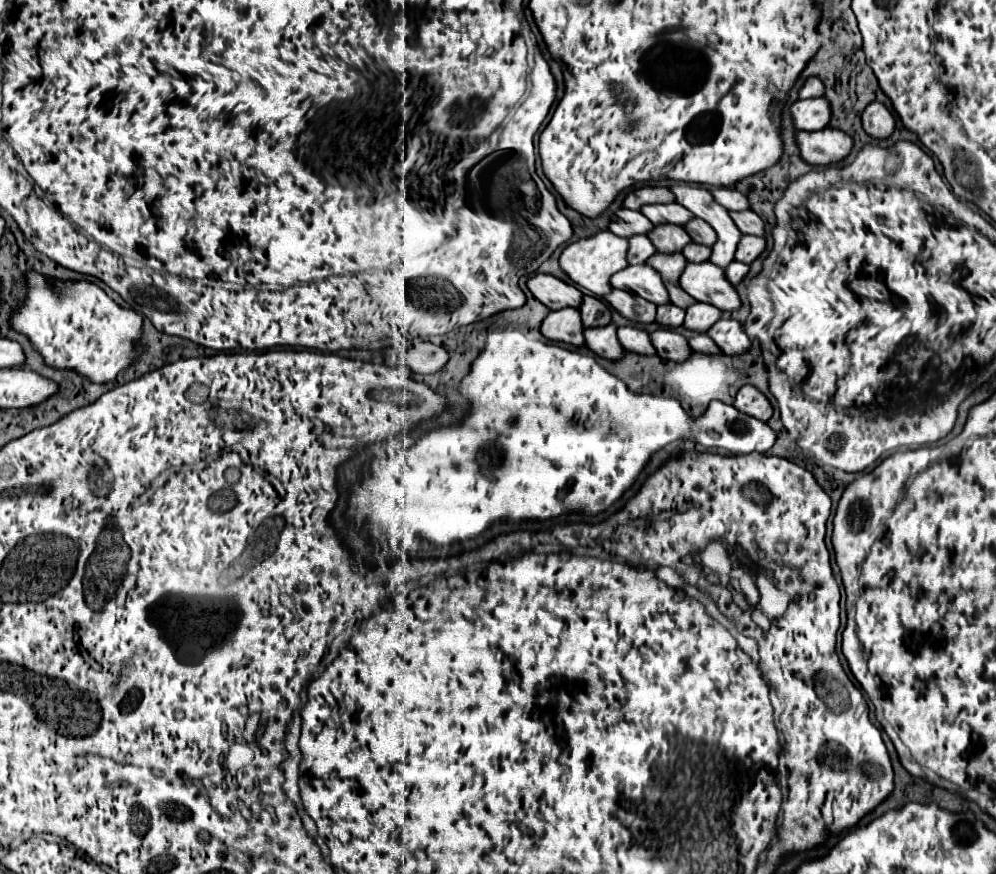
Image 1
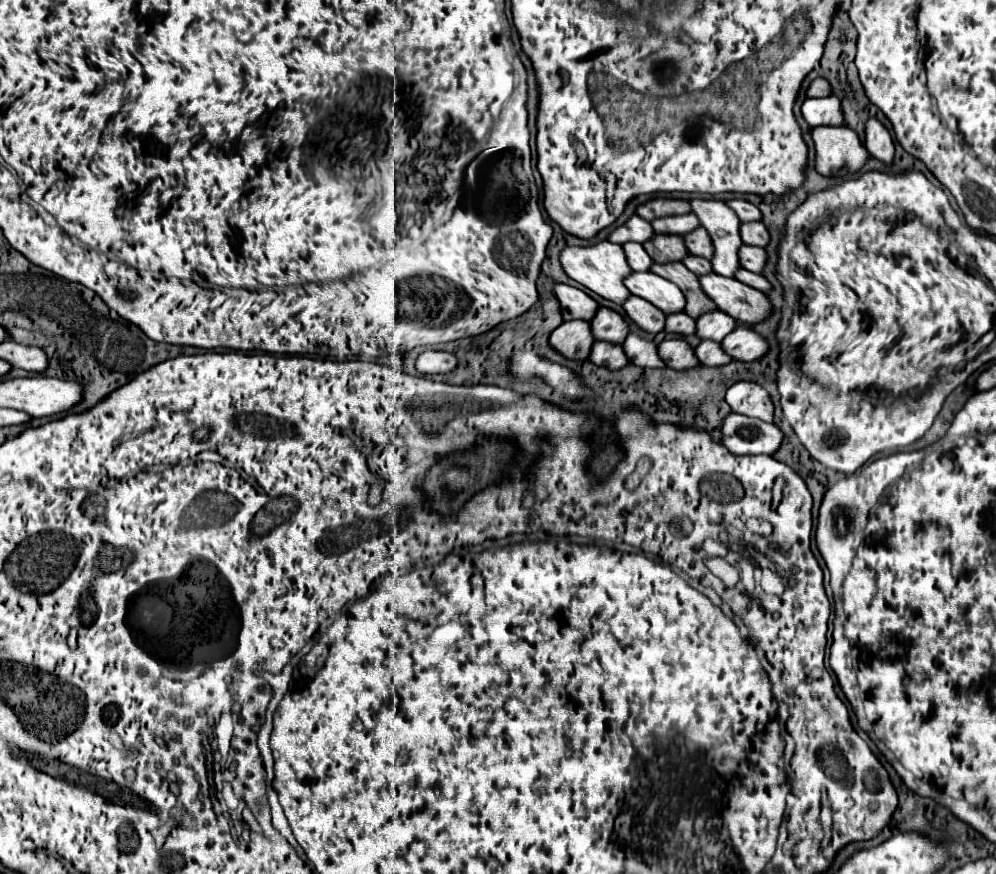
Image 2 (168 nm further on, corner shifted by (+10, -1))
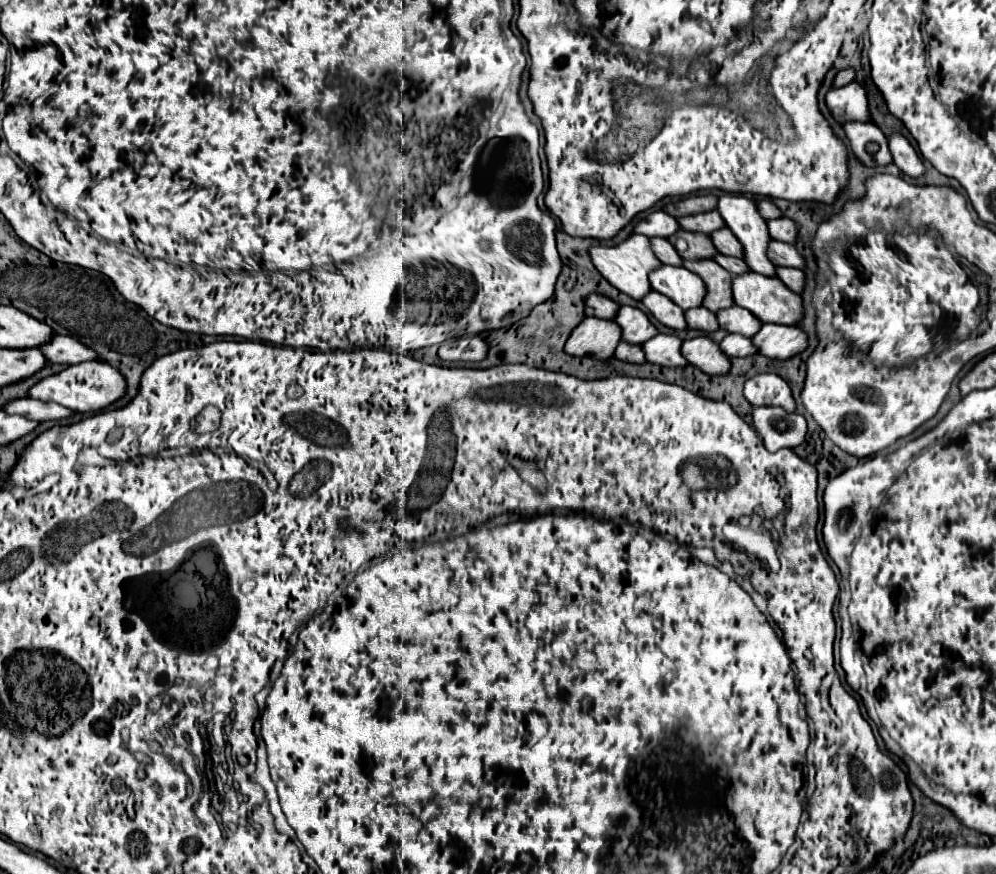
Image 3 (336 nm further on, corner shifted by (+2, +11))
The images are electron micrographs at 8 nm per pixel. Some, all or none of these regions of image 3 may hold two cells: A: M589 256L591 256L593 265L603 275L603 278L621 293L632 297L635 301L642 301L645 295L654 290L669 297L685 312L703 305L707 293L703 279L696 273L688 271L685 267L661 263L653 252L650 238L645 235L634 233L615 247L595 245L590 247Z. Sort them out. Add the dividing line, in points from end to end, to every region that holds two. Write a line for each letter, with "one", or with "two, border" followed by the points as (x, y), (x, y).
A: two, border (663, 265), (659, 268), (656, 267), (648, 275), (648, 281), (652, 289)

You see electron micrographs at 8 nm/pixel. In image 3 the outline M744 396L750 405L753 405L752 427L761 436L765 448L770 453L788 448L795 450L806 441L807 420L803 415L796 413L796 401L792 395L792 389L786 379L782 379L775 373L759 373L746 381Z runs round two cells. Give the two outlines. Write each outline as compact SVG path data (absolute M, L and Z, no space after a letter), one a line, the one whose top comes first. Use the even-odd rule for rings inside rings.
M759 373L746 381L744 396L753 408L778 406L789 413L796 411L796 401L786 379L775 373Z
M778 406L754 408L752 427L757 430L770 453L800 447L806 441L808 429L803 415L789 413Z

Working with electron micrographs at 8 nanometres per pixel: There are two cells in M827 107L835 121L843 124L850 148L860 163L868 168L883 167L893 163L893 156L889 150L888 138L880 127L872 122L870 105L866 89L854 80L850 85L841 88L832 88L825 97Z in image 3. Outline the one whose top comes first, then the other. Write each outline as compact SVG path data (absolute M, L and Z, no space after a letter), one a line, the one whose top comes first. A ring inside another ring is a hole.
M854 80L845 87L830 89L825 101L834 120L840 124L872 122L866 89Z
M849 122L842 126L854 156L868 168L893 163L888 138L873 122Z

